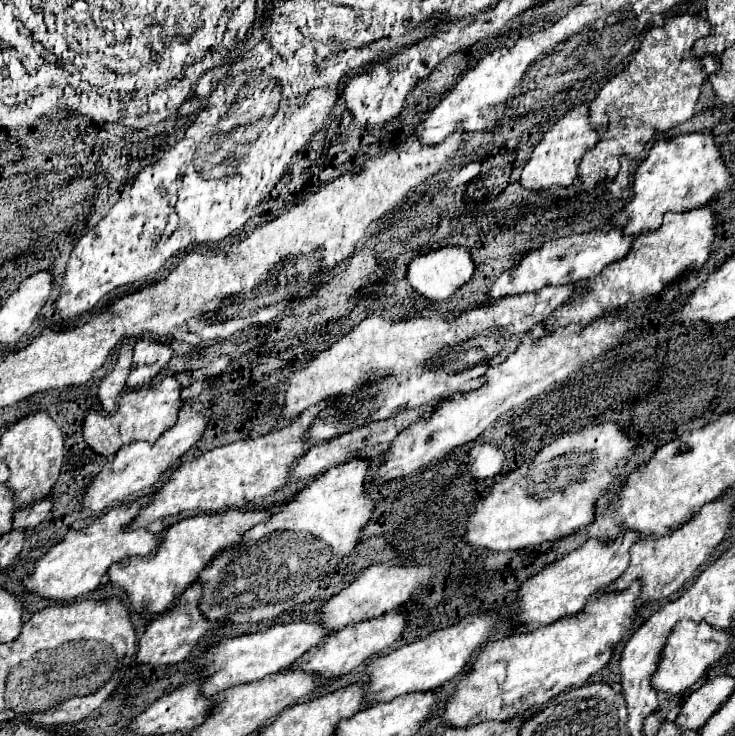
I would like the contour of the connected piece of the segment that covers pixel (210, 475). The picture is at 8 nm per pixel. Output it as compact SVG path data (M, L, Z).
M308 408L276 432L218 446L198 460L182 464L156 494L156 498L132 522L132 528L148 526L154 520L168 518L184 510L202 510L210 514L224 508L244 508L258 498L266 498L276 490L282 490L284 484L290 480L292 464L296 464L296 460L300 460L300 456L304 456L304 452L308 452L310 448L308 432L312 430L312 424L314 408Z

